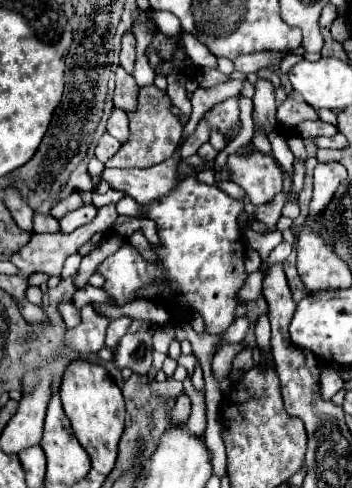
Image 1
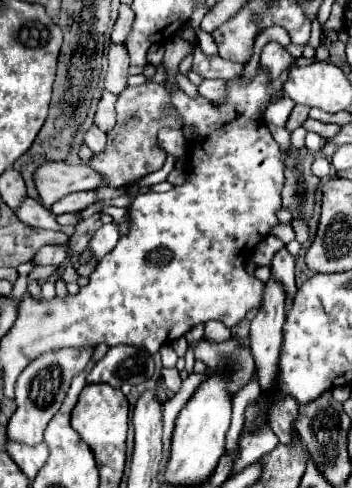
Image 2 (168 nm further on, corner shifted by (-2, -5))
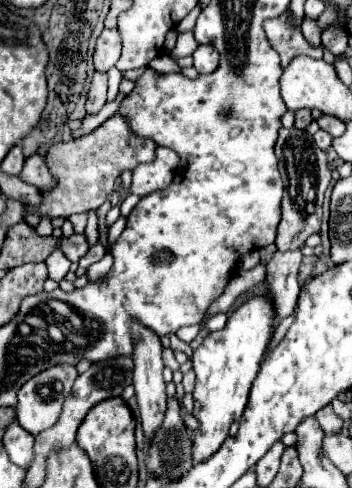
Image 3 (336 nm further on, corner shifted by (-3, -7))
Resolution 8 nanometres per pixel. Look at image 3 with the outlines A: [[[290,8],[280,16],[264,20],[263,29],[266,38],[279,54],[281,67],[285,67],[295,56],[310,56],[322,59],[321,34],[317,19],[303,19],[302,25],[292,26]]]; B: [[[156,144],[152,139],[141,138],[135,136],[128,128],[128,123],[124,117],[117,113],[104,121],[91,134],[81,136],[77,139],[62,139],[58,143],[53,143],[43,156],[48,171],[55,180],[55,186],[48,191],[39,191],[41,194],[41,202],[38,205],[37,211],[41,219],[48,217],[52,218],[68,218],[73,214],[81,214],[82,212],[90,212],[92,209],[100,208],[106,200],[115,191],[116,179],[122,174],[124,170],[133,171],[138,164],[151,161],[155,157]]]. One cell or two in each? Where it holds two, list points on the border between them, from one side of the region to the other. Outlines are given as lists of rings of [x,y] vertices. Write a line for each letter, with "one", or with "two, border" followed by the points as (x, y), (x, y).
A: two, border (300, 27), (301, 33), (313, 45), (320, 46)
B: one

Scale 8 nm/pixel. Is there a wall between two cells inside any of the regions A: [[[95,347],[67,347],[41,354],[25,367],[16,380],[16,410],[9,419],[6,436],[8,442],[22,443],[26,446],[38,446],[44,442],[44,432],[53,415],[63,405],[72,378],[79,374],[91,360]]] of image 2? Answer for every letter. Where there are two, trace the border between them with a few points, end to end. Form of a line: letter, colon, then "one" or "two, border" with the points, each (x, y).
A: one

